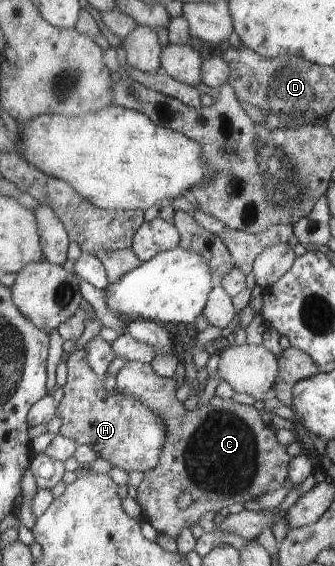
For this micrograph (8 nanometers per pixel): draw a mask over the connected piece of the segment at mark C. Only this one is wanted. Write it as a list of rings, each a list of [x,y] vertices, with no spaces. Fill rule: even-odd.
[[[127,361],[116,375],[116,386],[122,393],[137,397],[140,401],[143,401],[150,409],[157,411],[166,424],[166,442],[164,444],[164,450],[160,456],[160,463],[153,468],[152,471],[147,471],[144,473],[143,480],[137,487],[136,501],[142,508],[143,516],[145,516],[145,520],[147,520],[146,522],[152,524],[159,534],[167,534],[167,536],[171,536],[171,538],[177,538],[184,528],[191,528],[191,526],[198,522],[199,518],[205,514],[215,514],[224,506],[227,508],[235,502],[240,502],[243,505],[248,500],[256,499],[257,497],[261,496],[261,494],[265,494],[267,492],[267,488],[269,488],[269,490],[275,490],[275,488],[277,488],[277,486],[279,486],[279,484],[285,480],[285,476],[287,476],[287,470],[289,470],[289,468],[287,468],[287,464],[290,463],[289,460],[292,460],[292,458],[289,458],[289,454],[287,454],[285,446],[281,446],[281,444],[277,442],[277,438],[275,438],[275,432],[273,432],[269,426],[265,426],[265,424],[263,424],[263,420],[261,420],[261,414],[259,414],[259,411],[253,405],[242,405],[233,399],[224,399],[216,395],[211,397],[207,403],[201,405],[195,404],[194,402],[186,403],[179,401],[175,397],[177,389],[175,386],[180,381],[179,375],[180,373],[176,373],[171,377],[160,377],[151,369],[150,363],[142,363],[141,361]],[[183,490],[187,490],[187,492],[191,494],[192,498],[191,505],[188,508],[185,508],[185,510],[179,509],[175,502],[177,496],[179,496],[179,493],[183,492]]]

